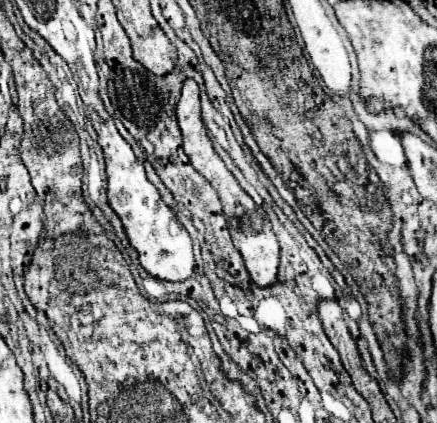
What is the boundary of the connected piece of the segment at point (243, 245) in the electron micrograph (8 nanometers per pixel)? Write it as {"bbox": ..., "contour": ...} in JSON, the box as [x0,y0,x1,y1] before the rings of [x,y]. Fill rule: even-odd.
{"bbox":[176,79,280,287],"contour":[[[194,79],[184,81],[182,97],[176,105],[176,117],[178,117],[178,125],[182,129],[182,137],[184,137],[184,145],[182,145],[184,153],[190,157],[190,163],[194,165],[194,169],[200,175],[204,175],[204,179],[218,191],[220,201],[224,205],[224,213],[226,213],[226,221],[228,221],[228,229],[230,229],[234,247],[244,257],[244,263],[246,263],[246,269],[248,269],[252,281],[260,287],[274,285],[278,281],[276,275],[278,275],[278,263],[280,263],[278,239],[272,231],[272,225],[270,225],[266,213],[256,207],[252,197],[238,185],[236,177],[228,171],[224,161],[214,151],[214,145],[212,145],[210,137],[206,135],[204,123],[200,117],[200,97],[198,97],[198,85]]]}

